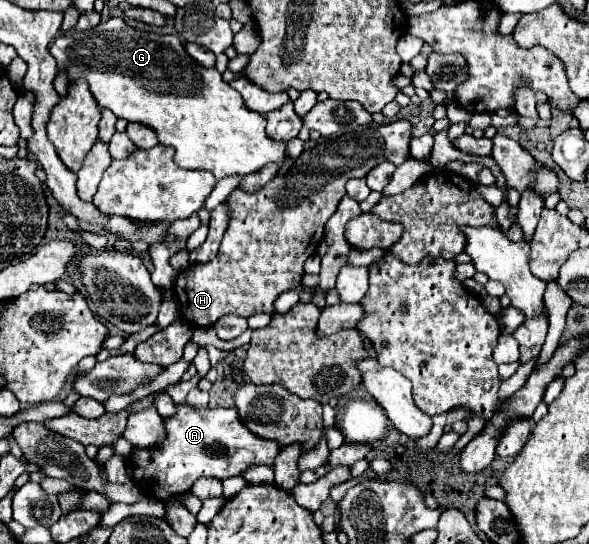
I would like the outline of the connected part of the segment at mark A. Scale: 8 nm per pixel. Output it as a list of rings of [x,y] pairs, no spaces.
[[[185,404],[177,406],[177,414],[173,418],[165,418],[165,426],[167,426],[167,440],[157,446],[155,450],[135,450],[135,454],[131,456],[133,462],[133,480],[139,482],[139,486],[143,486],[143,490],[147,490],[149,496],[155,496],[159,500],[173,496],[173,494],[181,494],[187,492],[193,482],[201,476],[211,476],[211,478],[231,478],[231,476],[243,476],[245,470],[249,470],[251,466],[275,466],[275,458],[279,454],[279,442],[275,440],[265,440],[255,436],[251,430],[247,430],[247,426],[243,426],[243,420],[239,418],[235,408],[203,408],[203,410],[191,410]]]

